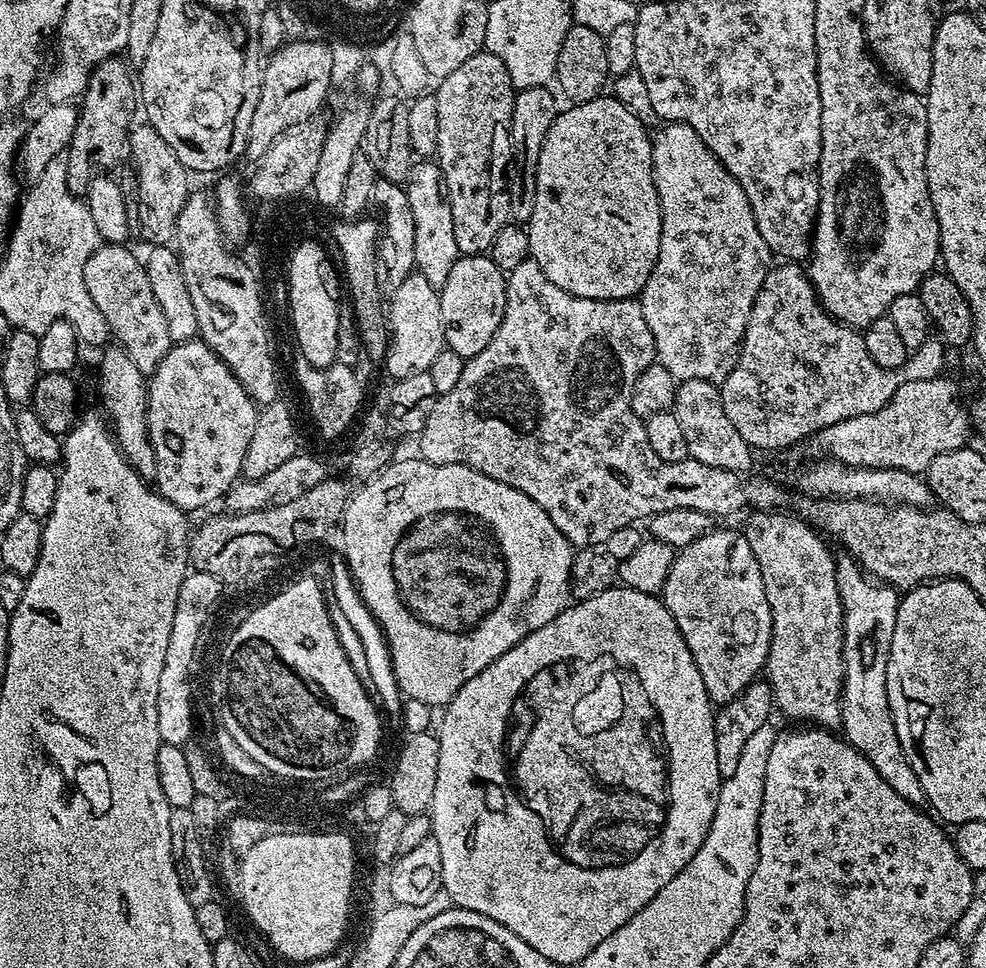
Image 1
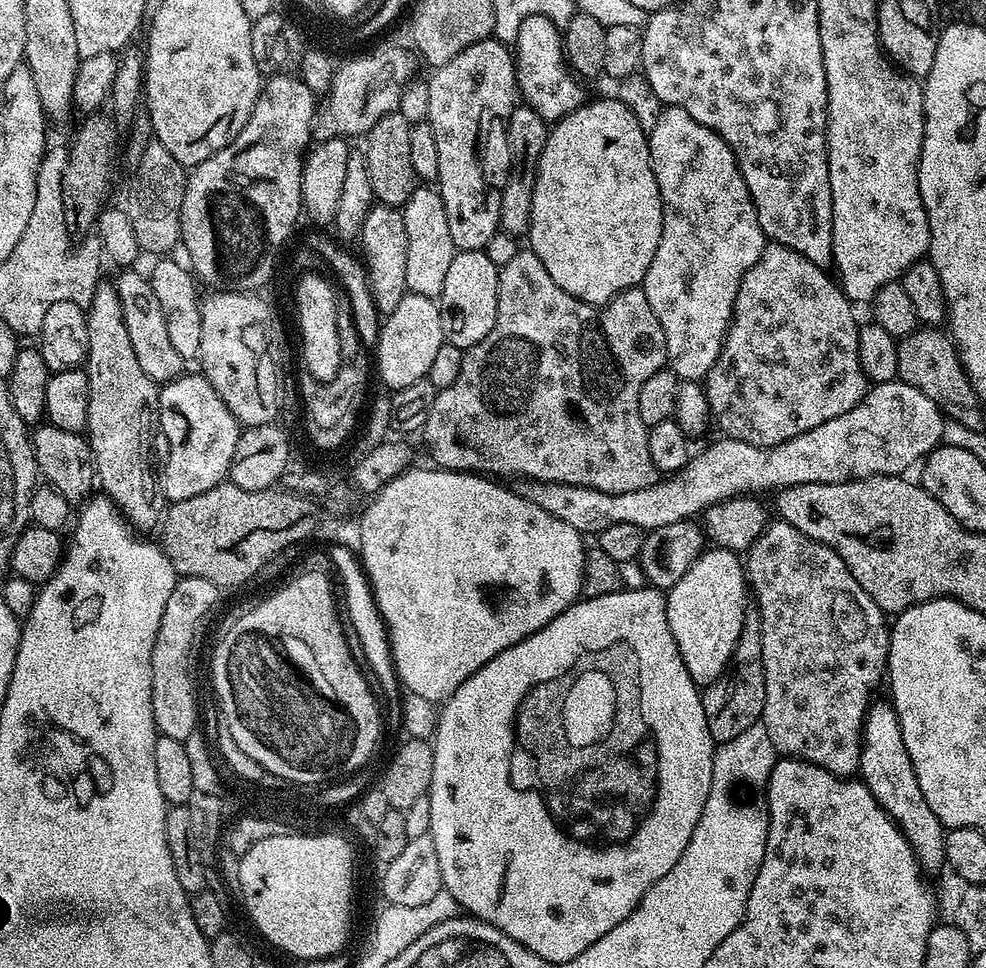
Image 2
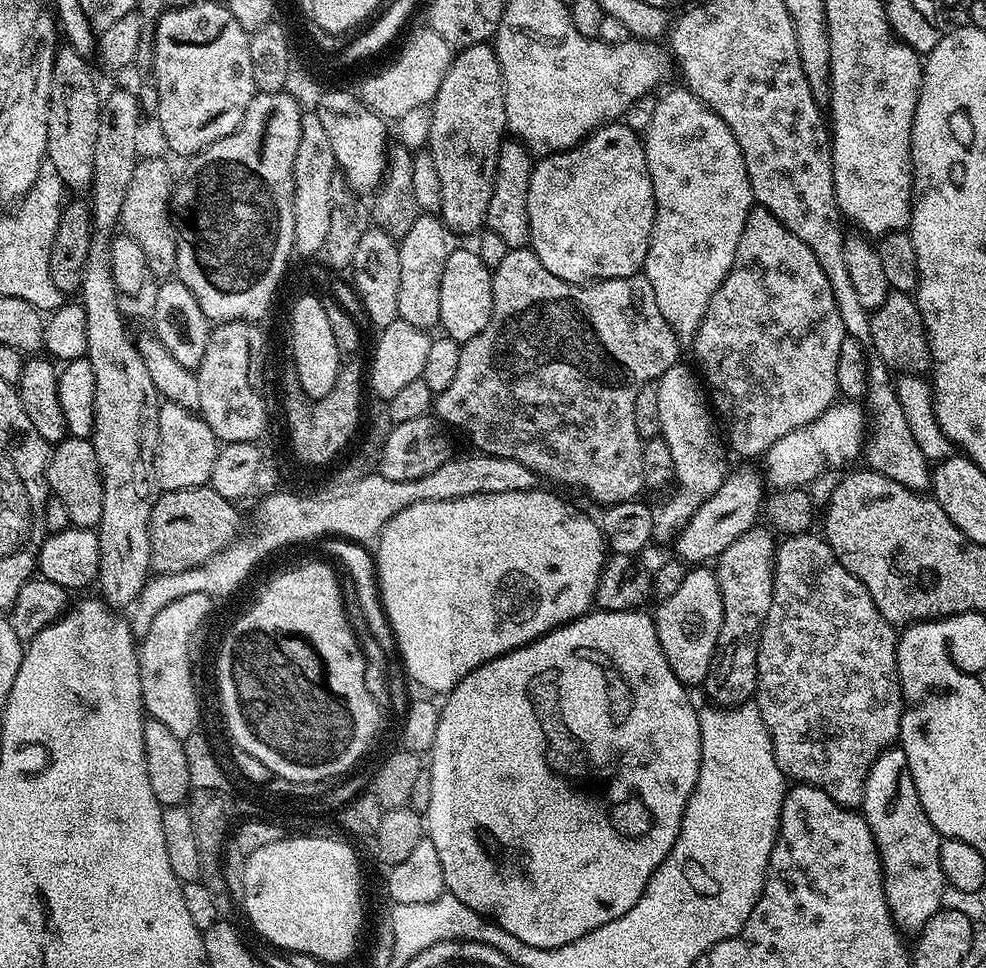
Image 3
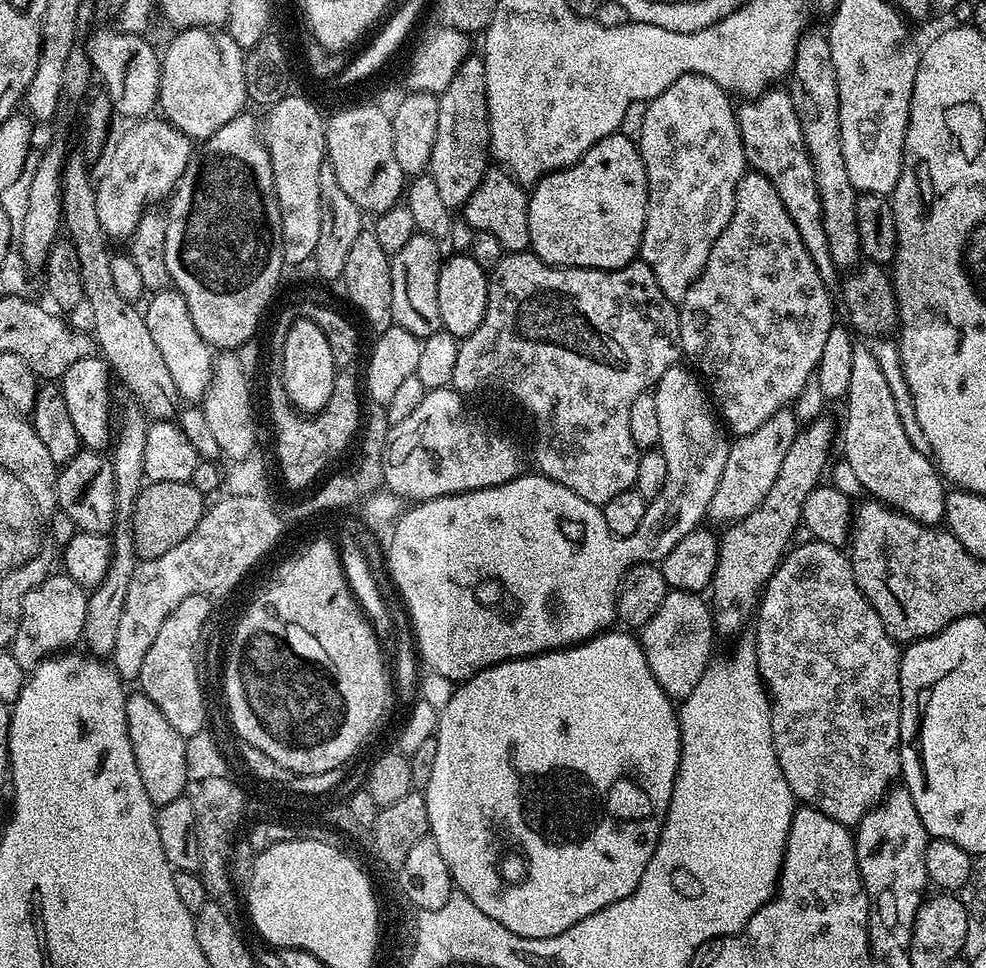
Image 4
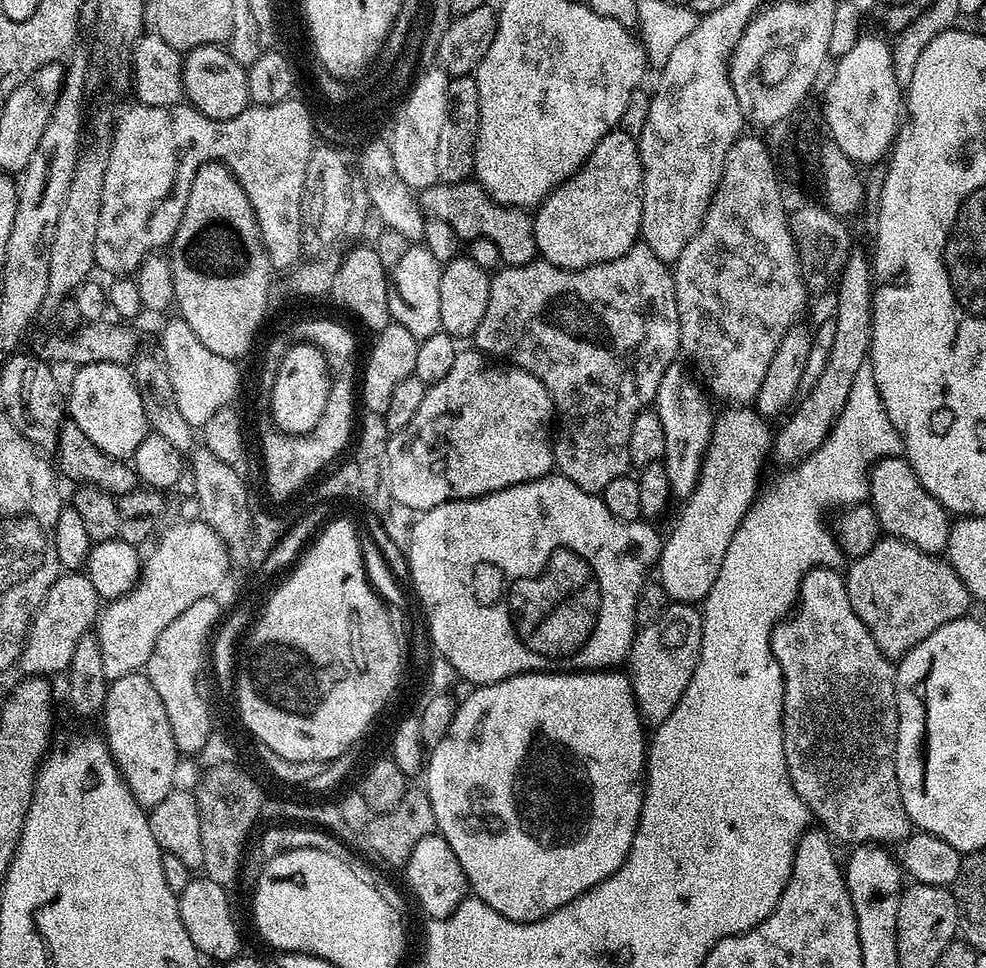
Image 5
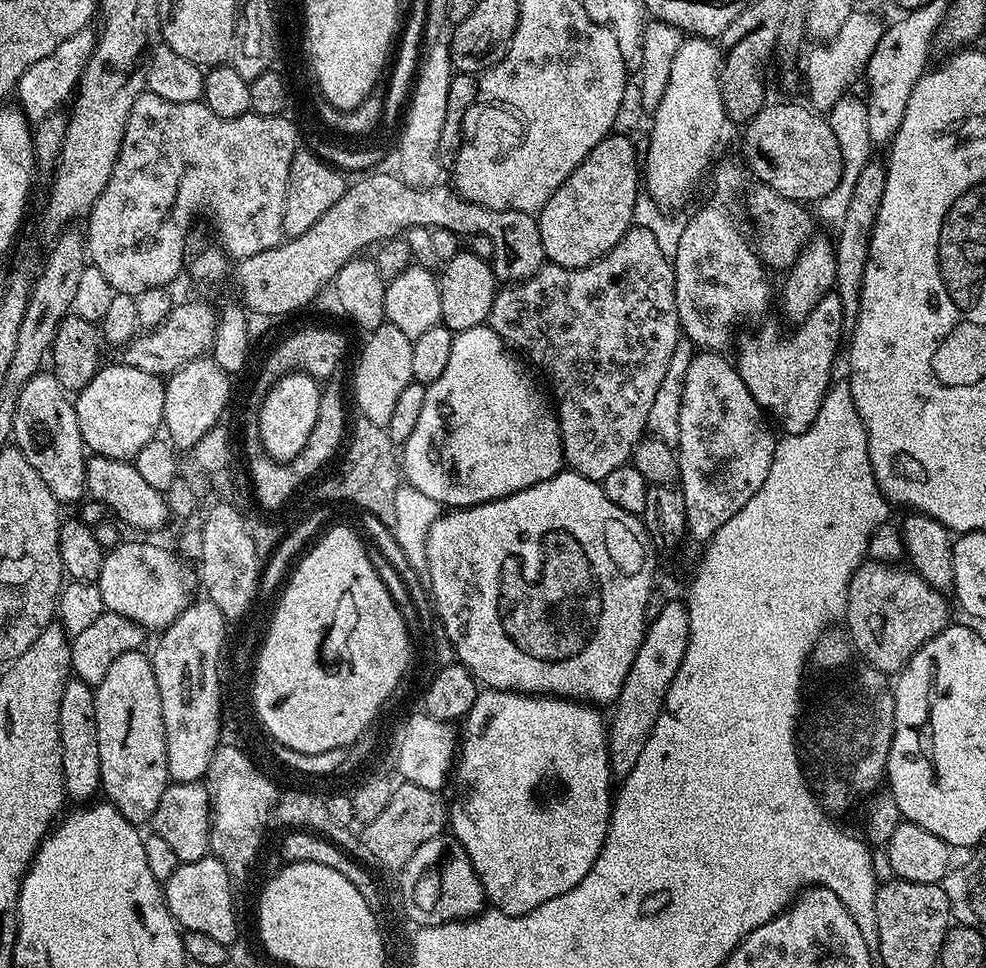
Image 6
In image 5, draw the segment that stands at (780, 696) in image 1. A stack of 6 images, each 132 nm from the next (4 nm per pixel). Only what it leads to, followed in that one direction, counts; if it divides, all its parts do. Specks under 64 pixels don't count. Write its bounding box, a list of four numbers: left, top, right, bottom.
[770,566,914,846]

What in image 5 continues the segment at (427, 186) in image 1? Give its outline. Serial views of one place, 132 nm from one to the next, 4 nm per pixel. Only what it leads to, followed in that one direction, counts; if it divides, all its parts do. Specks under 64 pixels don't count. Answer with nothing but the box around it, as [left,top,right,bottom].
[388,243,444,342]

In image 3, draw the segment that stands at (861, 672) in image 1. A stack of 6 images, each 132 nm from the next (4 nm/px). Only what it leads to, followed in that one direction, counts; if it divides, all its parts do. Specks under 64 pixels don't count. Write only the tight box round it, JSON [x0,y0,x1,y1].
[862,747,946,933]

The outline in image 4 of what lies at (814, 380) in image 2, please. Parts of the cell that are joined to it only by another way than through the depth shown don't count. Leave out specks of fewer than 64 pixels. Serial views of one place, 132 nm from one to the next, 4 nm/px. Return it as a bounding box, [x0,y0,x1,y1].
[678,170,834,437]

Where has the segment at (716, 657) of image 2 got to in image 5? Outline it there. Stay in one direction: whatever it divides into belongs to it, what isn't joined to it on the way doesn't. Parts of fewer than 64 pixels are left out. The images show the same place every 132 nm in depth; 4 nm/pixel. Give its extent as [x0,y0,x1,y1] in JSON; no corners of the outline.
[626,603,704,726]

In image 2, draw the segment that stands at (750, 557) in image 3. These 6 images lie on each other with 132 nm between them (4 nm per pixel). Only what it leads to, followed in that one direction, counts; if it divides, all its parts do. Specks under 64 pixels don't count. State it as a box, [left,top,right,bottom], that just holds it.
[702,610,766,745]

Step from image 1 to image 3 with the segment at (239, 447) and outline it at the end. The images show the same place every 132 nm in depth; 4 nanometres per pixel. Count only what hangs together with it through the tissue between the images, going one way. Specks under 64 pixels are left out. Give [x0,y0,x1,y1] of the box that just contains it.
[154,403,218,491]

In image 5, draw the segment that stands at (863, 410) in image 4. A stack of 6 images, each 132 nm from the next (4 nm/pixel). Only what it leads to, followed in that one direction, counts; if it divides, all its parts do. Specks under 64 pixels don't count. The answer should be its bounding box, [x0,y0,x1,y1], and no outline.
[868,456,953,556]

